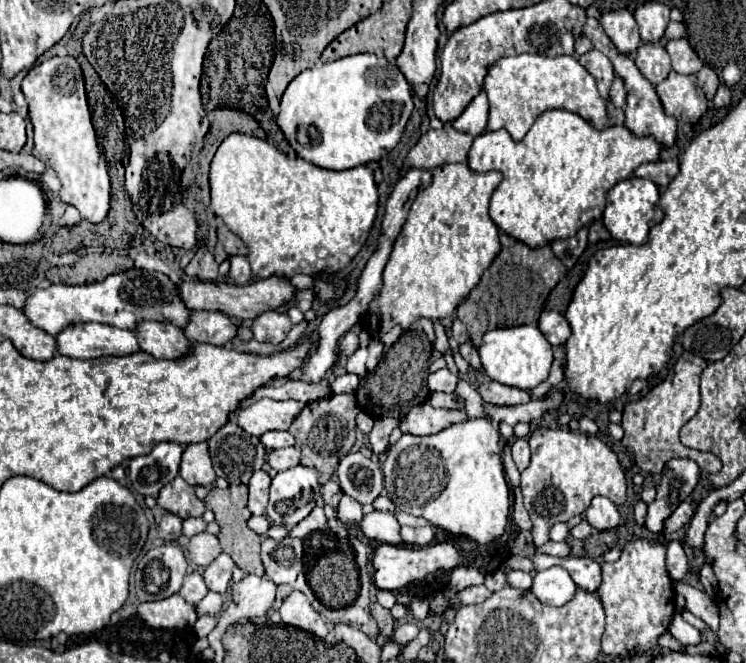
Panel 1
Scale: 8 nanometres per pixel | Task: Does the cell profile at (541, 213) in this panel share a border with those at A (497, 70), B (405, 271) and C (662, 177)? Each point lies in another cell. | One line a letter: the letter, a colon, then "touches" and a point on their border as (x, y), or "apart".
A: touches (541, 114)
B: touches (493, 191)
C: touches (646, 162)

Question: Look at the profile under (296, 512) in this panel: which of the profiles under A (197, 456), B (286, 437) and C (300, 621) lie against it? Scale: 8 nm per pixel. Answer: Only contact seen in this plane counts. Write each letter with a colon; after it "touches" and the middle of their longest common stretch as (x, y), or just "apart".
A: apart
B: apart
C: apart

